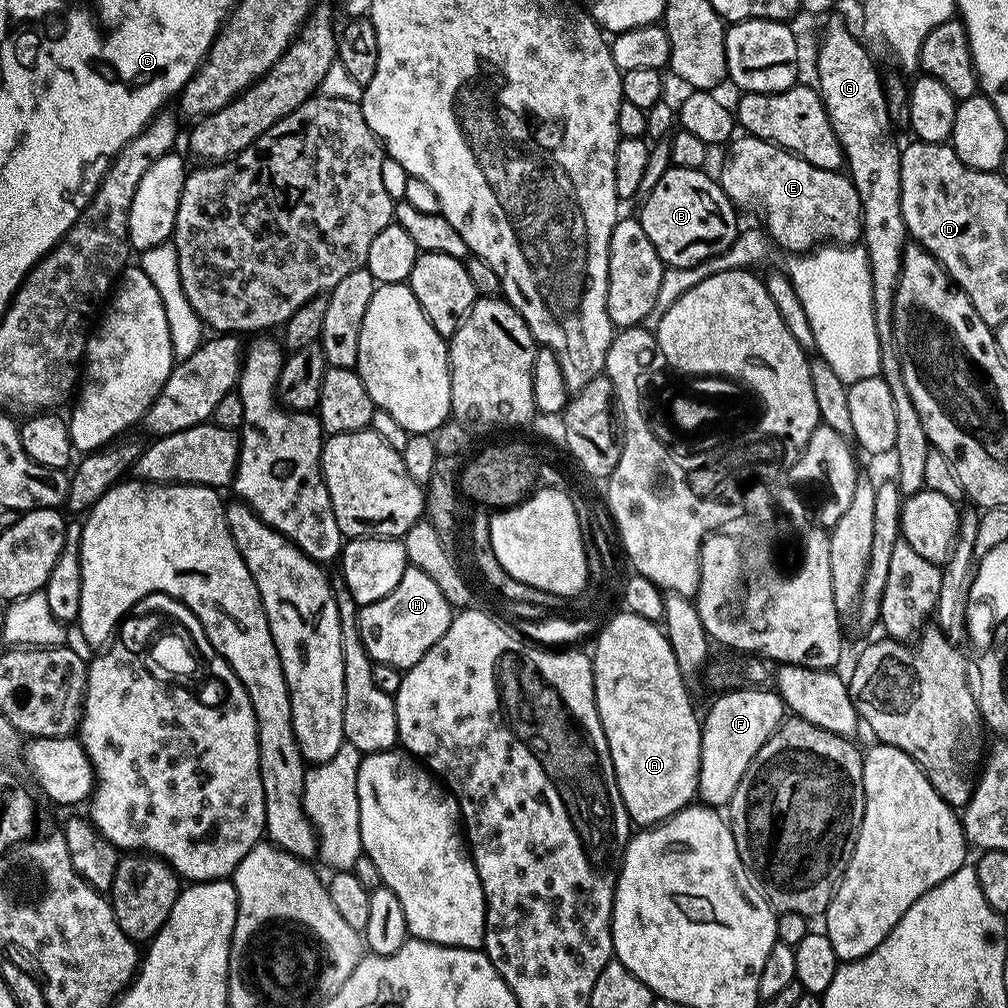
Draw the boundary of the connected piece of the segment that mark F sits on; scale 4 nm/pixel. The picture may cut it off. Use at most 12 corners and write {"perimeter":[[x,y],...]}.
{"perimeter":[[764,686],[724,690],[703,713],[699,799],[732,801],[786,719]]}

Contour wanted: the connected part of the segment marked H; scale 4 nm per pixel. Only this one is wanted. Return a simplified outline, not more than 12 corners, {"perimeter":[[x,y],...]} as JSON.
{"perimeter":[[410,566],[386,598],[359,609],[369,658],[407,670],[454,609]]}

